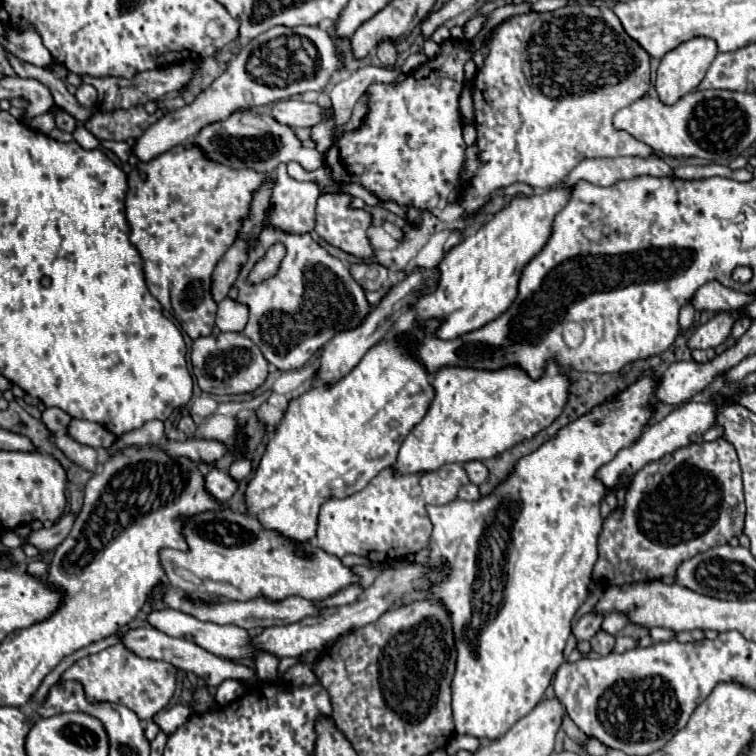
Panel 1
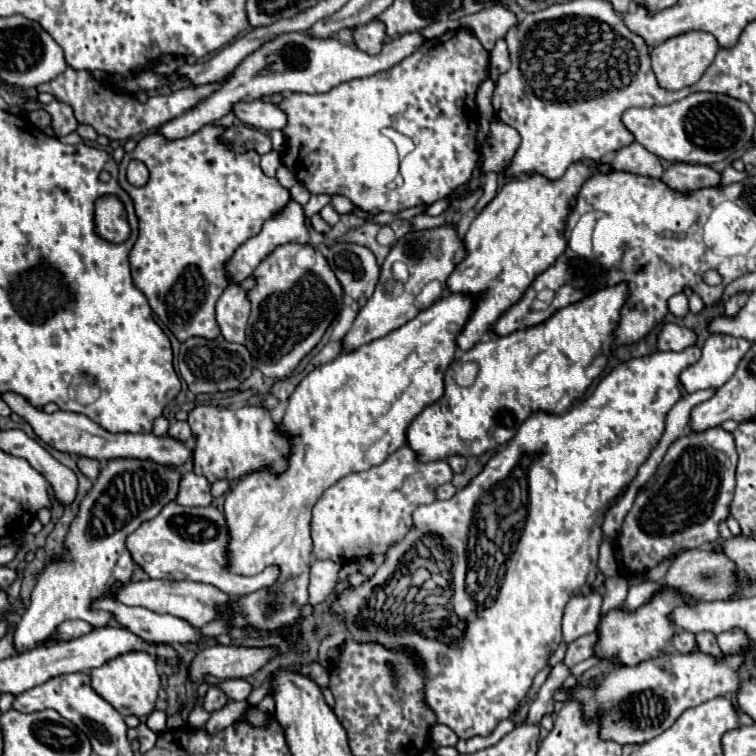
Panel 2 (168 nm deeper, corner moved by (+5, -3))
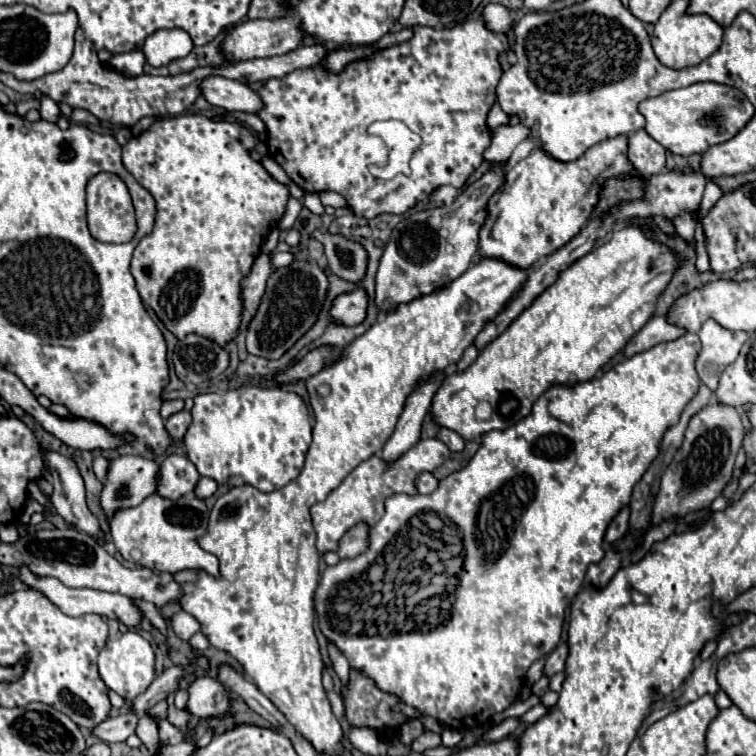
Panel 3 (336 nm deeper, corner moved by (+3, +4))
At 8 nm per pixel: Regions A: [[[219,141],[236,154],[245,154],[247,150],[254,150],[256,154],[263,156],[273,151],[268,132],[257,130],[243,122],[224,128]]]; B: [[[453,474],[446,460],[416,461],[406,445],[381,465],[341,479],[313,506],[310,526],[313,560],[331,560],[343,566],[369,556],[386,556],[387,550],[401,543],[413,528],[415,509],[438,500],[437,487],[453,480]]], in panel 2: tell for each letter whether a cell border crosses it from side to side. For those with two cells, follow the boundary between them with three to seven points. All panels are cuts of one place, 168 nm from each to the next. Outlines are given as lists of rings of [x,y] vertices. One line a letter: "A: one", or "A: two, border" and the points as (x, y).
A: one
B: one

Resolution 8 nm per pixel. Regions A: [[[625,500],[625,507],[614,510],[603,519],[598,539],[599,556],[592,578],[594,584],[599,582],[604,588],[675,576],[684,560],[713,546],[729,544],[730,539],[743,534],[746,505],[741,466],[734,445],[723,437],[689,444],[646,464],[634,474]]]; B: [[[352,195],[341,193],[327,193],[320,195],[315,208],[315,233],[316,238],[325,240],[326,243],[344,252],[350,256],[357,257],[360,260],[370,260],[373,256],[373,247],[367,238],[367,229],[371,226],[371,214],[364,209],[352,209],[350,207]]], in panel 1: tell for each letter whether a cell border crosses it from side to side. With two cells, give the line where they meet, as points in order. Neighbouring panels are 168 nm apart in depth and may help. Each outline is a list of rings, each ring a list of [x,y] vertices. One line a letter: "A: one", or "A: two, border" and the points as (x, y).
A: one
B: one

